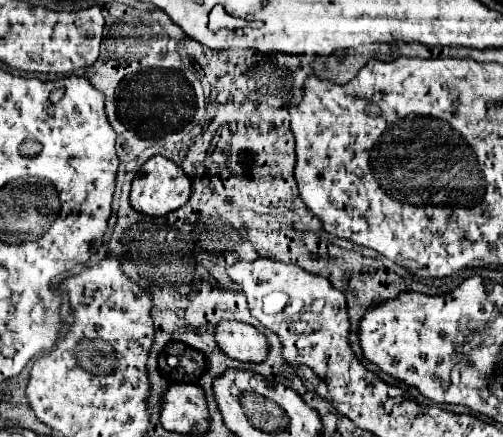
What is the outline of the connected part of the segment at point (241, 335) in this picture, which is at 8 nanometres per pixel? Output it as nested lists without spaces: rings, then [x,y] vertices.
[[[219,321],[215,325],[215,343],[227,357],[245,363],[265,361],[269,347],[261,331],[241,321]]]

